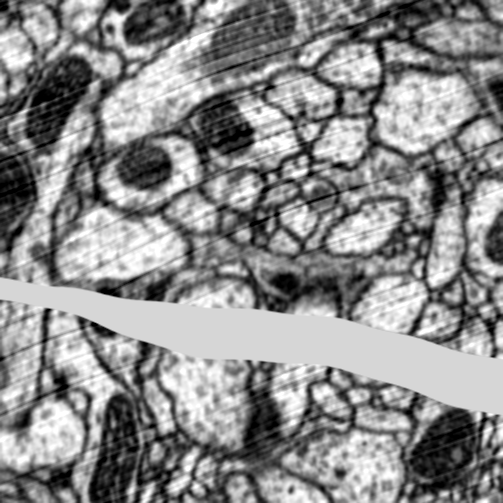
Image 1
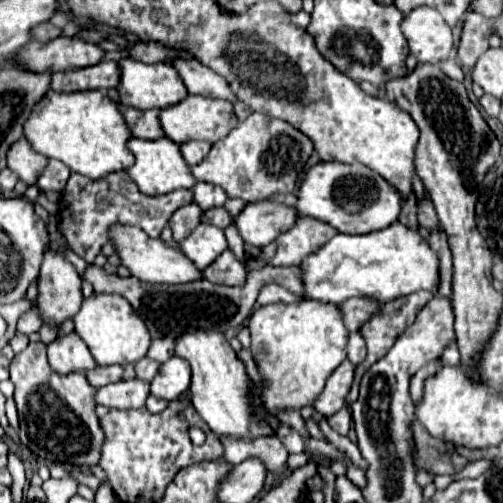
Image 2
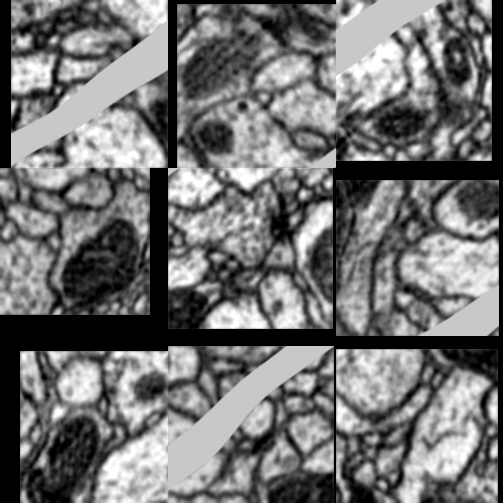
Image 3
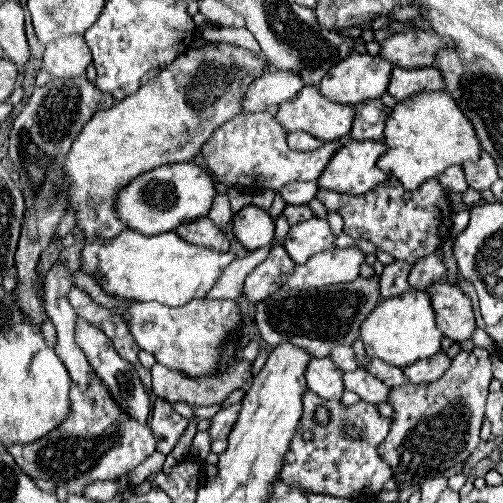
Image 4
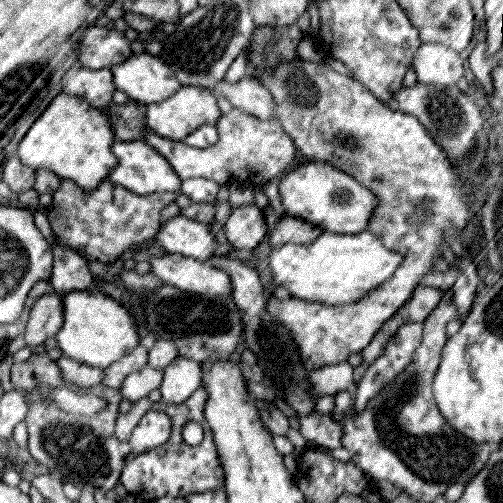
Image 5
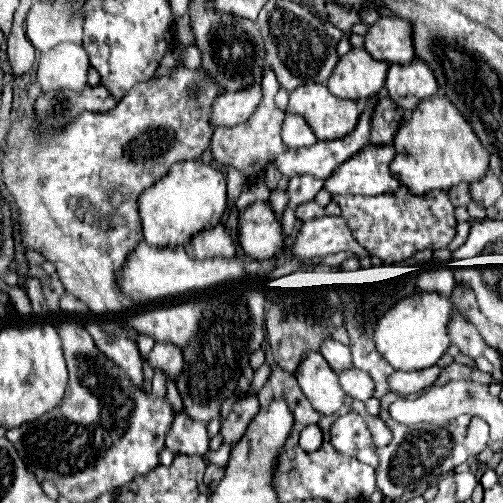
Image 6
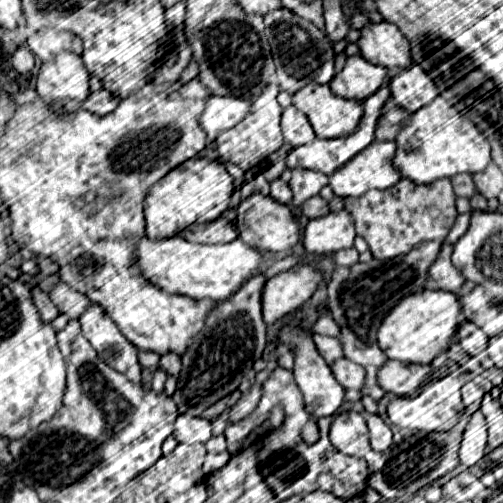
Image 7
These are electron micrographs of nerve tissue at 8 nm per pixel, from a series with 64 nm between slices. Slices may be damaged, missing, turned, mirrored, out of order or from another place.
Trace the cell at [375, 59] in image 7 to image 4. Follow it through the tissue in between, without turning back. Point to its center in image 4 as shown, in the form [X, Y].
[414, 48]

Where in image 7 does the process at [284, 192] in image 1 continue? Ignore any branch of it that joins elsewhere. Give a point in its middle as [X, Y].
[315, 208]

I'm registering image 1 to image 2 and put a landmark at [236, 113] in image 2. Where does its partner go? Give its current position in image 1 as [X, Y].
[270, 88]

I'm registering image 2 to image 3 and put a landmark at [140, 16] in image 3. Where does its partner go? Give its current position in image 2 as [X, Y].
[28, 30]

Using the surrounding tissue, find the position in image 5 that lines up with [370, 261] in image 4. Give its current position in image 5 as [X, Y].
[132, 261]

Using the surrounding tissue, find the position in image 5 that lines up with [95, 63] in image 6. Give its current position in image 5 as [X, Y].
[406, 67]

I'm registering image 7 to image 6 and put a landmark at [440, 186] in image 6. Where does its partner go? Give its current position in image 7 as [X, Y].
[439, 175]

